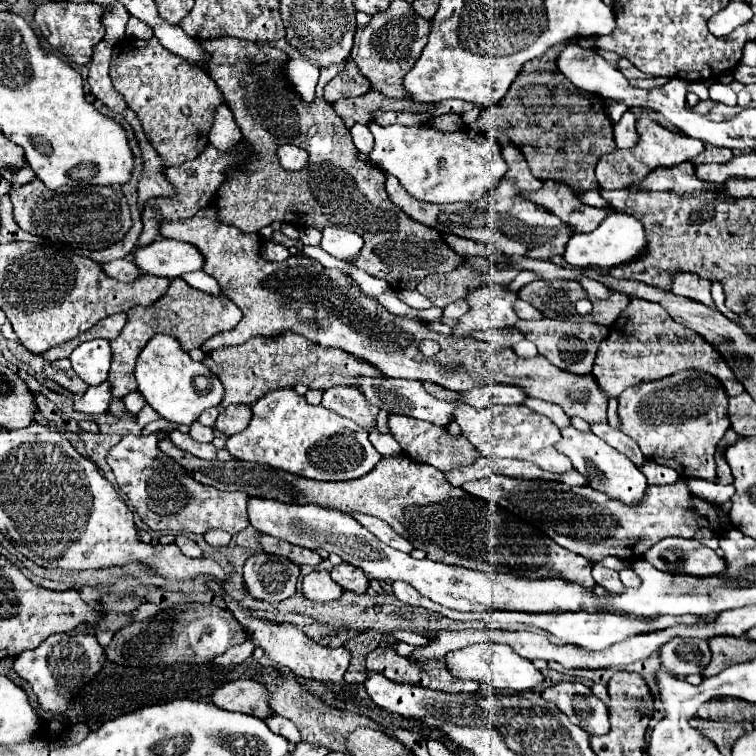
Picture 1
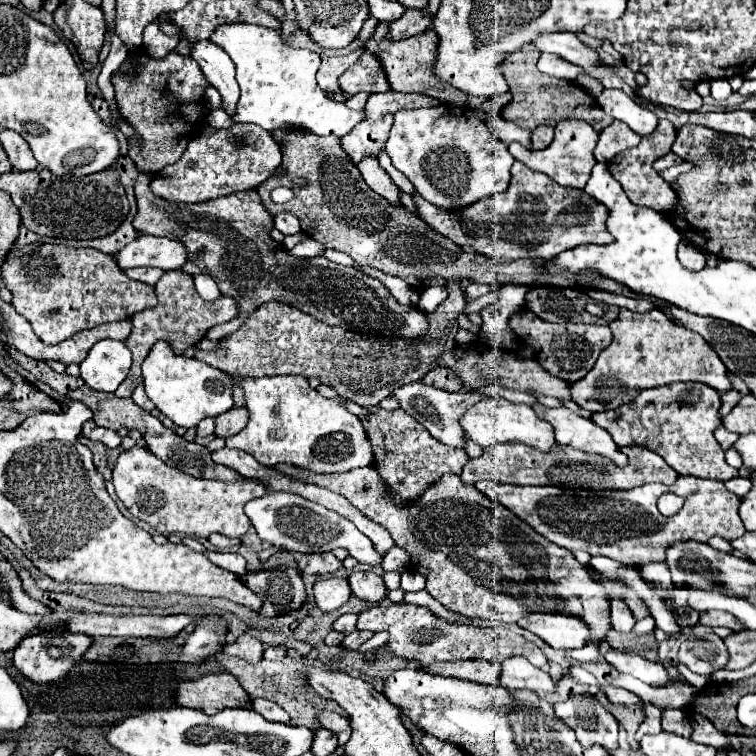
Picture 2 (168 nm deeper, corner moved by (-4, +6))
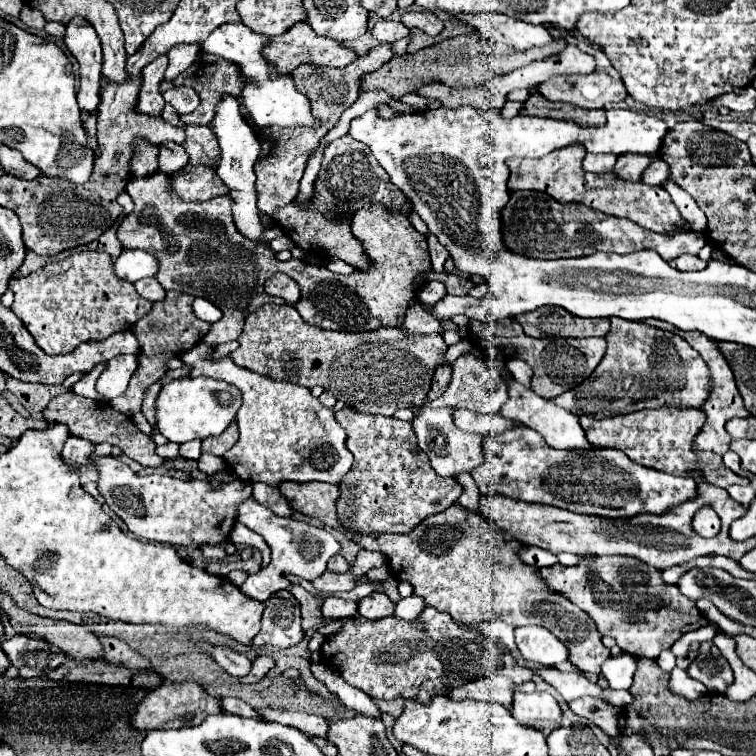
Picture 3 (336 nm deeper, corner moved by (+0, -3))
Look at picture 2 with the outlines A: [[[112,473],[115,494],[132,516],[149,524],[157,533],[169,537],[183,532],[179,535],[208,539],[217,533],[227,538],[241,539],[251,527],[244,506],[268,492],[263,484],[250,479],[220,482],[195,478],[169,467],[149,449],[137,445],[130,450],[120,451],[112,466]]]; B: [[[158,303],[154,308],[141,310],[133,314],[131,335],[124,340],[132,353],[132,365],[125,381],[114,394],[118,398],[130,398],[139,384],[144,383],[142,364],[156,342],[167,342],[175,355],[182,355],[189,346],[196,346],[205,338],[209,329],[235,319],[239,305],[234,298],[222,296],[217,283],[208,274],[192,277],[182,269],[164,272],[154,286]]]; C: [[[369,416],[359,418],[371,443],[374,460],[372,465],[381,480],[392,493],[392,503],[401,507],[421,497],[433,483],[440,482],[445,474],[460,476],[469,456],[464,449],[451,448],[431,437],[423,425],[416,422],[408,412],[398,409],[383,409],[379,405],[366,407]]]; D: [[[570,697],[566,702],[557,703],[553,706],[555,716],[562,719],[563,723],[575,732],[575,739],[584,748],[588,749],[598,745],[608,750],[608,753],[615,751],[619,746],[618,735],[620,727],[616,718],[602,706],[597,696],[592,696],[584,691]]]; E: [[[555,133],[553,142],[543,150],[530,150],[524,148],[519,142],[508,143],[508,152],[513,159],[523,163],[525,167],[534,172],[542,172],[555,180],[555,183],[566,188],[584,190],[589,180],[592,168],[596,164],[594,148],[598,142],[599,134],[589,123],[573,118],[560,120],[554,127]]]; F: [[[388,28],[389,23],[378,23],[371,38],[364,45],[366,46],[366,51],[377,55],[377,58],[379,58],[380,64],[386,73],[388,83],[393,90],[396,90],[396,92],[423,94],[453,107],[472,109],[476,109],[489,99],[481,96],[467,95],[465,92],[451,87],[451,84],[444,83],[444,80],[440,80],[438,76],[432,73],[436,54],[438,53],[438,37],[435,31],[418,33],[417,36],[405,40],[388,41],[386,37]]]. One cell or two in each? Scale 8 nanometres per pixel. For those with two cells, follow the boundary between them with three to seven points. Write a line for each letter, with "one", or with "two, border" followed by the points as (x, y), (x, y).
A: one
B: two, border (193, 277), (195, 290), (204, 299), (212, 301), (221, 296)
C: one
D: one
E: one
F: one

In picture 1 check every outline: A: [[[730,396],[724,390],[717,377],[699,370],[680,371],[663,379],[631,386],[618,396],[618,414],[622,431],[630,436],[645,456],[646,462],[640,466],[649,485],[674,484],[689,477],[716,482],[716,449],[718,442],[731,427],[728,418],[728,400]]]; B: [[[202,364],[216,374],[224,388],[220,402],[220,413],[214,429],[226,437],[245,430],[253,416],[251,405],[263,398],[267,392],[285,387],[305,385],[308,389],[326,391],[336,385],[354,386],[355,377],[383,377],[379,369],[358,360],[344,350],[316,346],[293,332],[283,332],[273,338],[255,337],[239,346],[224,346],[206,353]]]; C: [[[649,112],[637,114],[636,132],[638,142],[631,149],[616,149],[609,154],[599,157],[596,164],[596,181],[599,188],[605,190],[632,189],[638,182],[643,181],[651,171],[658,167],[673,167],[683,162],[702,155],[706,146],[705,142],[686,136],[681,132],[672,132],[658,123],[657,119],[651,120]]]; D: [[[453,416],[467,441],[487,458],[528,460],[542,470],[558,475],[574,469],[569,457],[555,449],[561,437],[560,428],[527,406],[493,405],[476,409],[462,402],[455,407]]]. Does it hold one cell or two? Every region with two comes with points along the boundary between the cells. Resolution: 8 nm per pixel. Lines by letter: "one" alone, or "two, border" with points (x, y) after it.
A: two, border (646, 460), (667, 465), (674, 469), (681, 479)
B: two, border (250, 405), (233, 403), (220, 408)
C: one
D: one

